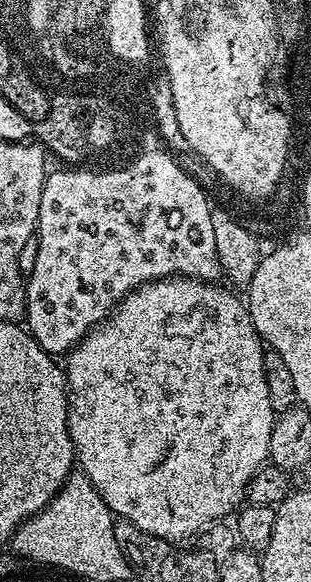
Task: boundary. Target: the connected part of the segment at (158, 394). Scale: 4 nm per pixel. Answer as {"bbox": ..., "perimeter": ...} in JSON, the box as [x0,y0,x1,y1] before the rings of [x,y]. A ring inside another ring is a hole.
{"bbox":[63,275,275,536],"perimeter":[[[171,275],[168,279],[156,279],[150,283],[144,283],[142,287],[137,287],[129,295],[126,295],[112,311],[109,312],[103,322],[94,327],[72,351],[68,352],[63,359],[63,370],[65,373],[65,383],[69,387],[69,436],[73,442],[73,453],[75,456],[76,466],[91,481],[91,485],[95,485],[95,489],[99,493],[99,497],[103,497],[103,501],[109,506],[114,516],[129,519],[133,525],[139,529],[145,527],[145,530],[156,531],[157,535],[163,536],[183,536],[189,535],[194,528],[202,525],[206,519],[212,519],[222,512],[228,511],[233,503],[237,502],[238,496],[246,496],[249,482],[255,477],[255,473],[266,466],[269,458],[269,446],[271,445],[272,427],[275,418],[275,412],[271,405],[271,397],[267,393],[267,377],[263,377],[263,340],[258,335],[255,325],[249,316],[249,308],[244,302],[241,303],[232,295],[232,290],[224,291],[223,288],[217,287],[216,282],[206,281],[204,279],[189,279],[185,275]]]}

